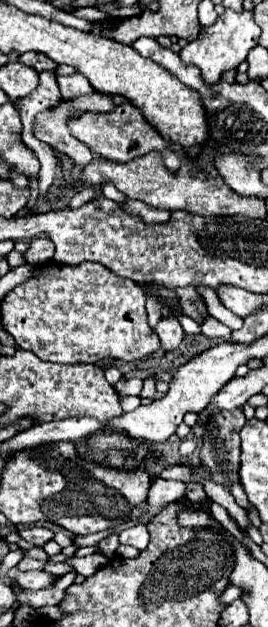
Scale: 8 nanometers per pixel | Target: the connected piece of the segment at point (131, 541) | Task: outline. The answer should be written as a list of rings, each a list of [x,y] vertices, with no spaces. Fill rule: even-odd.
[[[139,523],[137,527],[131,527],[123,533],[119,533],[119,541],[125,543],[125,545],[133,545],[137,549],[145,549],[147,543],[149,543],[149,531],[143,523]]]

